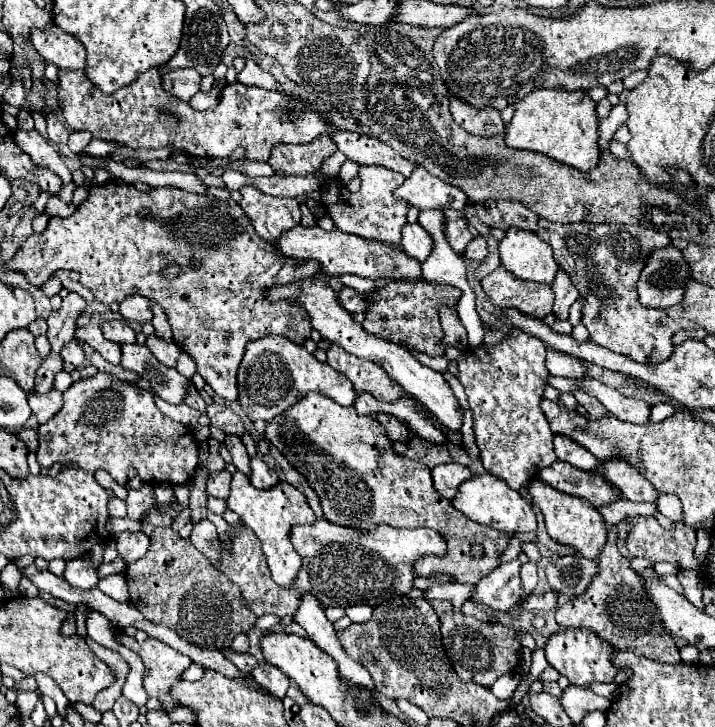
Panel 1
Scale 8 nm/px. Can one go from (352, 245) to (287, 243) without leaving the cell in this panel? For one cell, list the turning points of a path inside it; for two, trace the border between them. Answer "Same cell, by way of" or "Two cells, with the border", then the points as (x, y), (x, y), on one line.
Same cell, by way of (320, 242)

